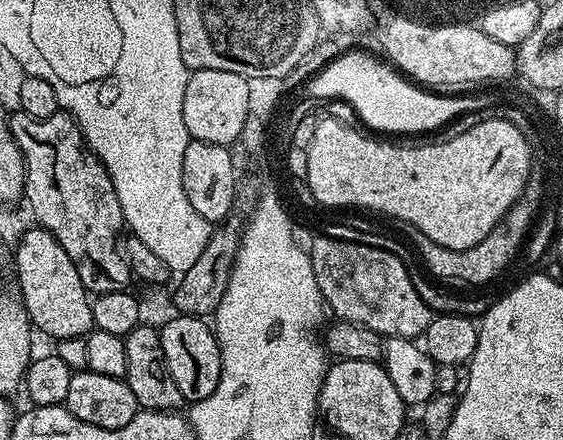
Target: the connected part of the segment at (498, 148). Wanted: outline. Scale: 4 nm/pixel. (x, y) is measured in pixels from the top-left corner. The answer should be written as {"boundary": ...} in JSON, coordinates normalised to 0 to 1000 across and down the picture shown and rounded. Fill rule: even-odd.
{"boundary":[[[881,264],[845,282],[845,291],[831,291],[831,300],[817,300],[805,318],[789,318],[789,327],[769,323],[746,336],[710,336],[677,311],[641,300],[650,302],[567,268],[545,339],[545,418],[567,470],[645,468],[686,486],[687,498],[721,500],[792,566],[821,568],[849,555],[909,473],[938,409],[945,323],[917,282]]]}

